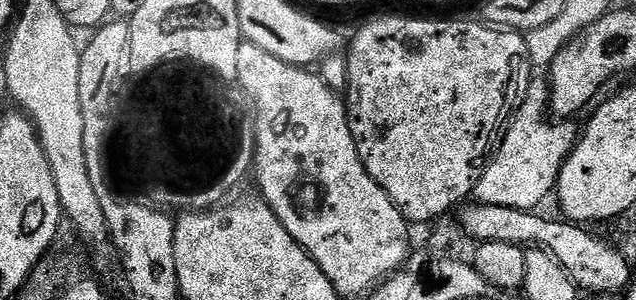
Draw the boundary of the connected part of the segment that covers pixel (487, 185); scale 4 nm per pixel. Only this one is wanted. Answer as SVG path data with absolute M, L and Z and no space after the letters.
M532 78L519 112L513 115L491 161L477 181L474 198L485 205L535 211L538 203L552 198L559 174L577 142L577 131L567 121L549 118L549 83L546 78Z

